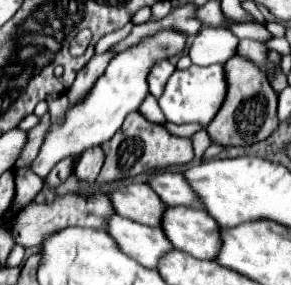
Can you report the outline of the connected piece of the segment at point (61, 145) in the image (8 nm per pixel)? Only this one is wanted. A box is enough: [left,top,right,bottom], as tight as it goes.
[31,30,187,178]

